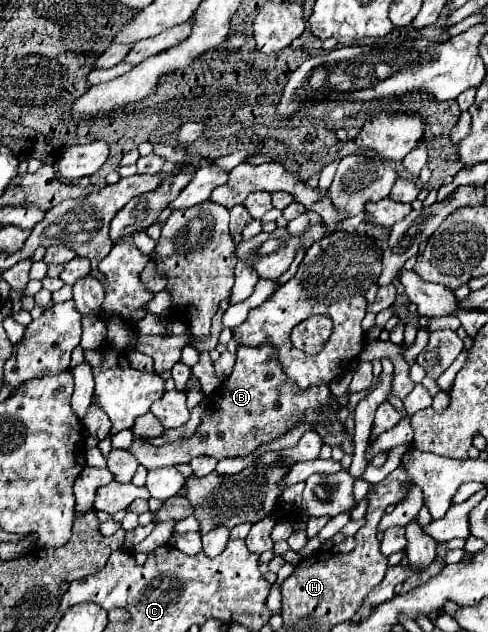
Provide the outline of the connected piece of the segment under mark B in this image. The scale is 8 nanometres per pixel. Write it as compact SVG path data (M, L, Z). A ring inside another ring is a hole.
M239 346L237 362L231 376L219 386L211 412L203 418L203 424L199 426L197 434L191 440L183 440L167 446L153 446L147 440L143 442L143 438L135 438L129 452L147 470L183 464L201 454L221 460L231 456L245 456L253 452L259 444L265 444L285 434L299 422L317 422L317 432L321 434L323 442L331 446L343 446L345 452L353 454L353 442L349 440L345 426L337 420L335 412L321 410L329 402L331 396L329 386L323 384L311 390L297 390L291 380L289 382L285 380L287 378L281 374L279 360L275 358L271 346L261 346L261 348Z

